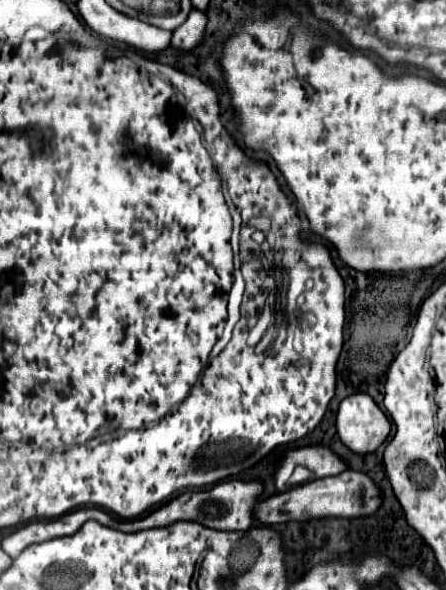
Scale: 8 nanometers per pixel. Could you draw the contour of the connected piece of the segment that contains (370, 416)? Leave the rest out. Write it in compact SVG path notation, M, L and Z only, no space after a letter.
M356 392L340 402L336 430L352 452L366 454L374 452L388 438L390 422L368 394Z

